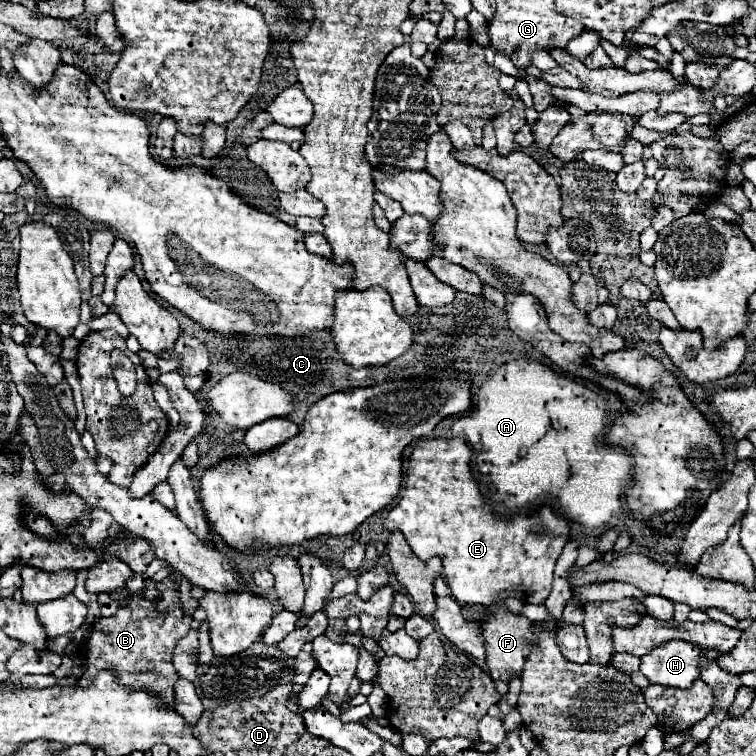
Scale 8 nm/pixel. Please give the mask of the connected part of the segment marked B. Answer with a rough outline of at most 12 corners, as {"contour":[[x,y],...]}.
{"contour":[[177,582],[131,594],[83,646],[87,687],[113,670],[173,702],[173,648],[191,630]]}

